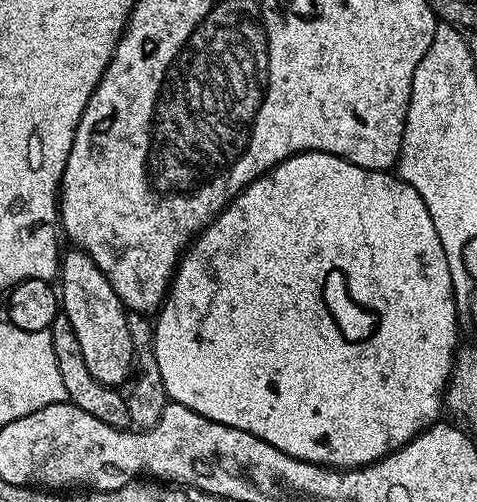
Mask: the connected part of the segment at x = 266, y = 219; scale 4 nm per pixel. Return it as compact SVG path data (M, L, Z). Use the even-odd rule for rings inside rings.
M304 150L252 180L200 234L195 235L175 268L175 277L163 305L154 315L153 345L161 384L165 384L170 401L185 404L185 408L214 422L241 428L241 432L249 432L265 440L265 444L273 444L273 448L291 458L318 466L354 468L367 466L393 450L400 450L422 430L440 421L439 409L442 411L445 406L447 382L461 342L459 321L461 315L455 309L453 280L449 280L445 248L441 248L437 228L433 228L425 200L417 196L417 188L386 170L366 170L341 156Z

